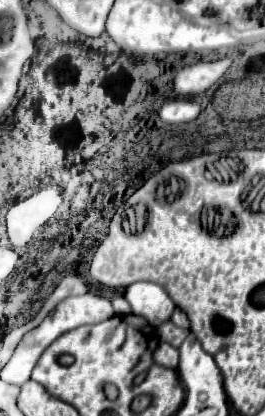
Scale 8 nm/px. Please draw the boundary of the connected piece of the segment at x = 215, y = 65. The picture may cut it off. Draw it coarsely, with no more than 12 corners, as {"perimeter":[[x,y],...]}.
{"perimeter":[[229,58],[197,62],[175,74],[173,92],[193,98],[219,82]]}

